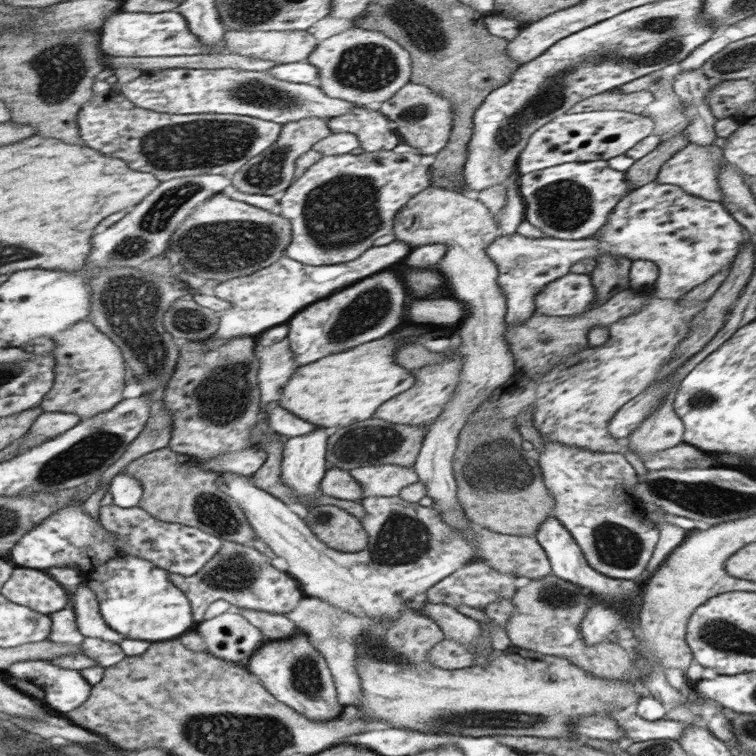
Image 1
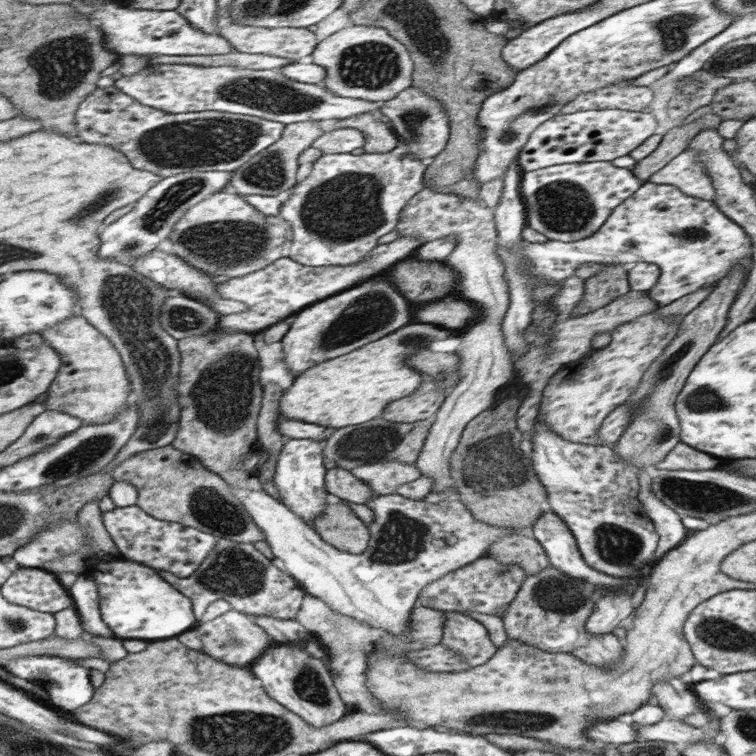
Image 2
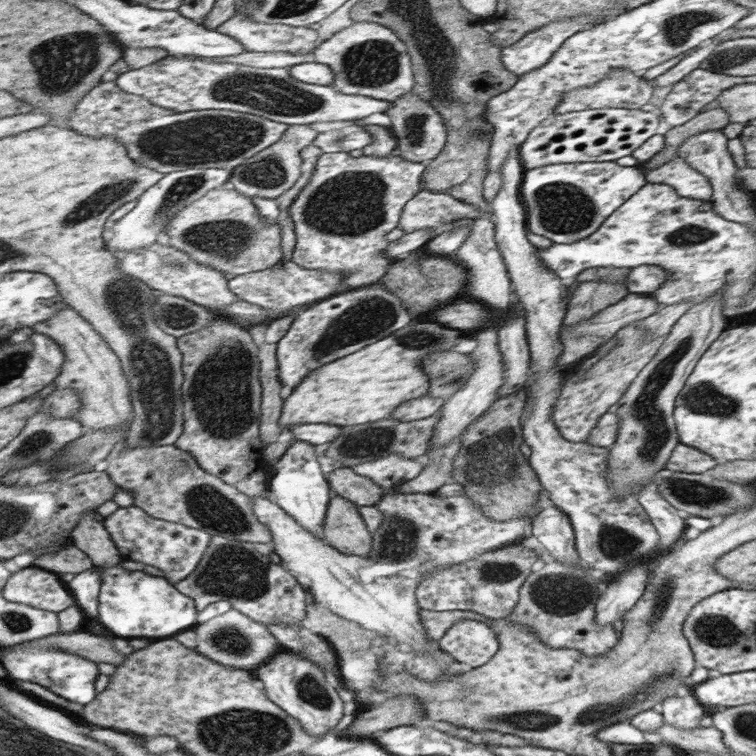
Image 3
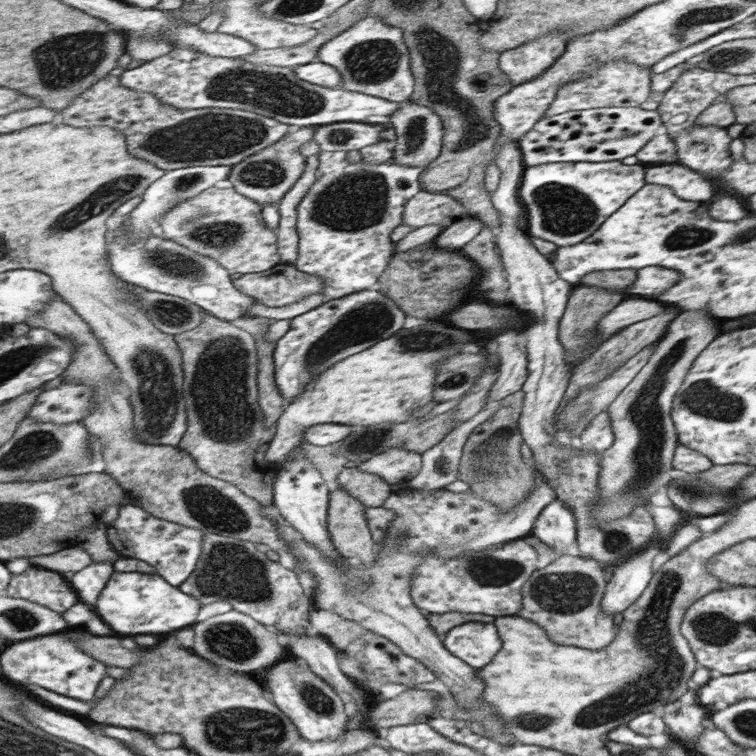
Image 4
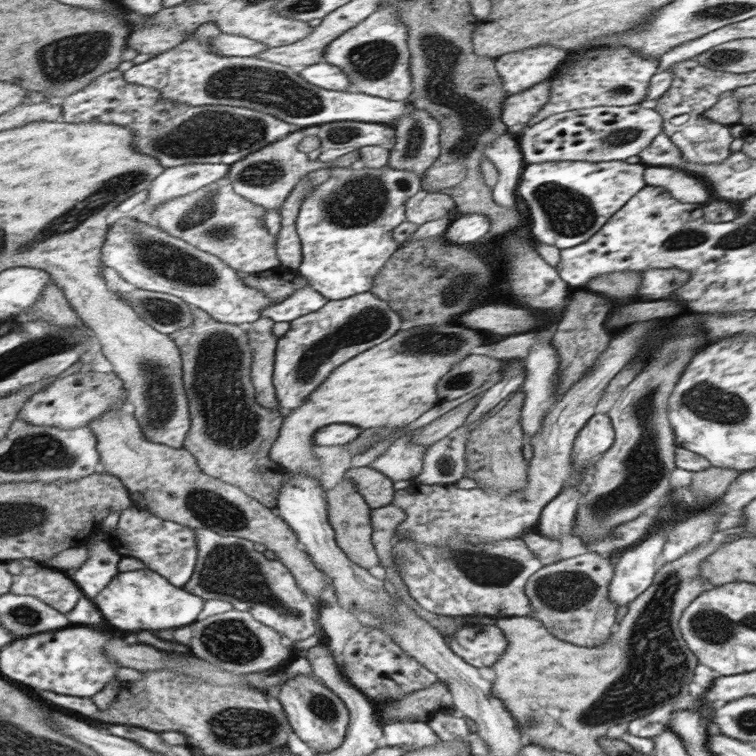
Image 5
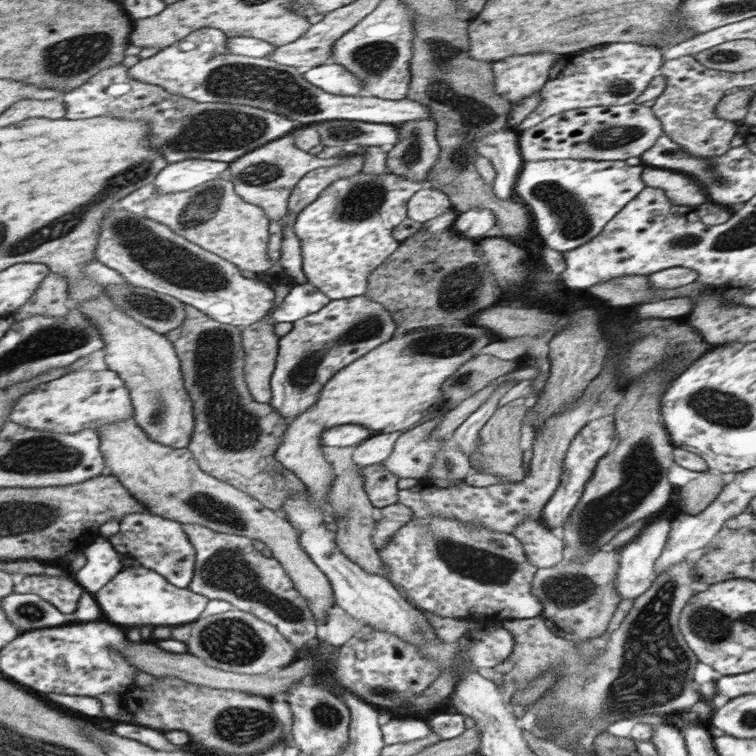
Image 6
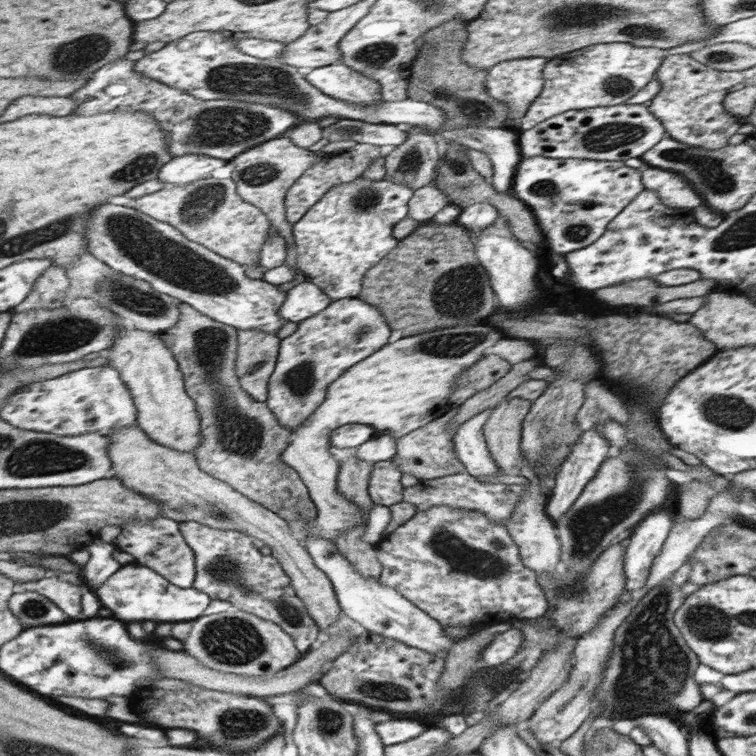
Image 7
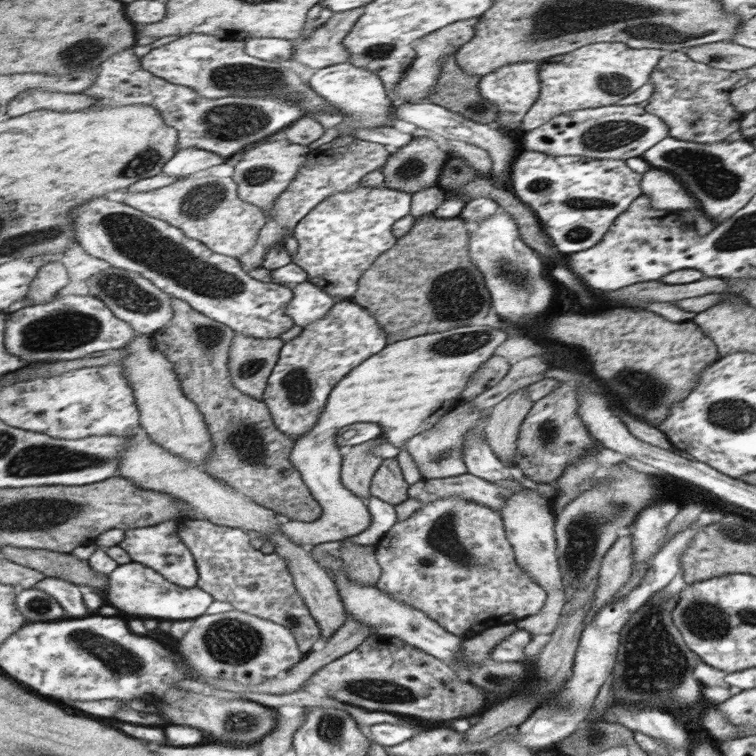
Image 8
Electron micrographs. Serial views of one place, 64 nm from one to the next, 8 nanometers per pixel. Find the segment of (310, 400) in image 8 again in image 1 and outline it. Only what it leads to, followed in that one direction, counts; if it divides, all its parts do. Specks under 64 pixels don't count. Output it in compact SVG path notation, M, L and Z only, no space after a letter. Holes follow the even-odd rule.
M394 266L390 268L386 272L381 271L378 276L374 274L370 278L364 278L310 304L289 321L287 338L298 366L306 366L324 356L346 352L354 346L372 343L376 338L392 332L404 321L404 284L398 270Z

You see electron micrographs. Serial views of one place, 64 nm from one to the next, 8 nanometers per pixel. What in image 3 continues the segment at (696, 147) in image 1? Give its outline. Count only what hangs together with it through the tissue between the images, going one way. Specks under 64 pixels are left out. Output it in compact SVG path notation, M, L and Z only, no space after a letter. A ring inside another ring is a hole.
M679 156L650 171L647 179L652 184L673 185L682 197L709 201L713 196L713 185L708 177Z

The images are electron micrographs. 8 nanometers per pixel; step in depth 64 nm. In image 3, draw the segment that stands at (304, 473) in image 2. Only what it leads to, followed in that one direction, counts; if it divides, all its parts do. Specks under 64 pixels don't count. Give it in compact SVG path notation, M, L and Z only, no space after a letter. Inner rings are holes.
M290 439L289 450L273 466L273 500L284 509L302 529L316 537L322 537L322 523L325 521L329 500L332 497L331 486L324 478L323 470L315 455L314 444L303 440Z

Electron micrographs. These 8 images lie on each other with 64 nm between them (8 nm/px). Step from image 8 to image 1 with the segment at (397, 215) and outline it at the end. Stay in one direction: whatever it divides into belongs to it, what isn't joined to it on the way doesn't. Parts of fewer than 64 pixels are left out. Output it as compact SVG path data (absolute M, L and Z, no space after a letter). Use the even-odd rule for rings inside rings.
M393 150L387 151L376 151L376 152L366 152L361 154L342 154L334 156L322 156L320 160L317 160L302 176L296 177L293 183L285 190L286 193L284 197L280 199L277 207L277 212L283 217L287 217L292 224L293 240L289 248L289 258L296 260L301 264L306 264L310 266L323 266L328 264L342 264L356 260L360 257L366 250L373 248L374 240L384 236L384 234L391 234L390 230L396 223L396 216L400 213L402 207L409 202L413 196L420 194L424 191L424 188L428 189L430 186L430 174L428 174L428 166L420 162L422 156L416 156L416 154L396 154Z

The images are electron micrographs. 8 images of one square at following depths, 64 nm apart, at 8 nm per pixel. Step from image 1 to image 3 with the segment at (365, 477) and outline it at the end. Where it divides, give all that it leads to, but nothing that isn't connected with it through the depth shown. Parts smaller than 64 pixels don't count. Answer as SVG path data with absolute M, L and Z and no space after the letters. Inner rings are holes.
M396 453L353 467L354 472L360 476L367 476L379 484L386 490L386 494L394 492L401 484L416 479L423 468L420 458L411 459Z

